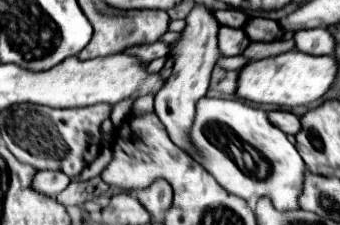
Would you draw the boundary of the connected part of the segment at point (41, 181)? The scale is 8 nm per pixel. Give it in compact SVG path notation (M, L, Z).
M41 170L33 178L33 188L39 190L41 194L45 194L45 196L55 198L61 190L65 190L69 186L69 182L71 182L71 178L65 176L61 170L57 170L57 172Z

